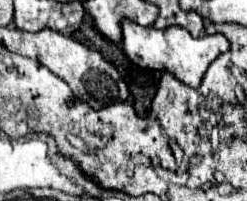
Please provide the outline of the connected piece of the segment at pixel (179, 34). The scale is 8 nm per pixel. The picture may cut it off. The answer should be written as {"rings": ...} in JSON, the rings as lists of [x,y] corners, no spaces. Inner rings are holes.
{"rings":[[[123,19],[121,21],[121,31],[123,31],[123,51],[125,55],[139,67],[143,69],[155,69],[155,71],[169,71],[175,75],[175,79],[179,79],[181,83],[189,85],[189,87],[199,87],[201,79],[207,71],[207,67],[211,65],[211,61],[215,61],[221,53],[225,53],[229,49],[229,41],[227,37],[215,33],[215,35],[201,35],[201,37],[191,37],[187,29],[181,27],[167,27],[163,31],[155,29],[155,27],[141,27],[131,19]]]}

